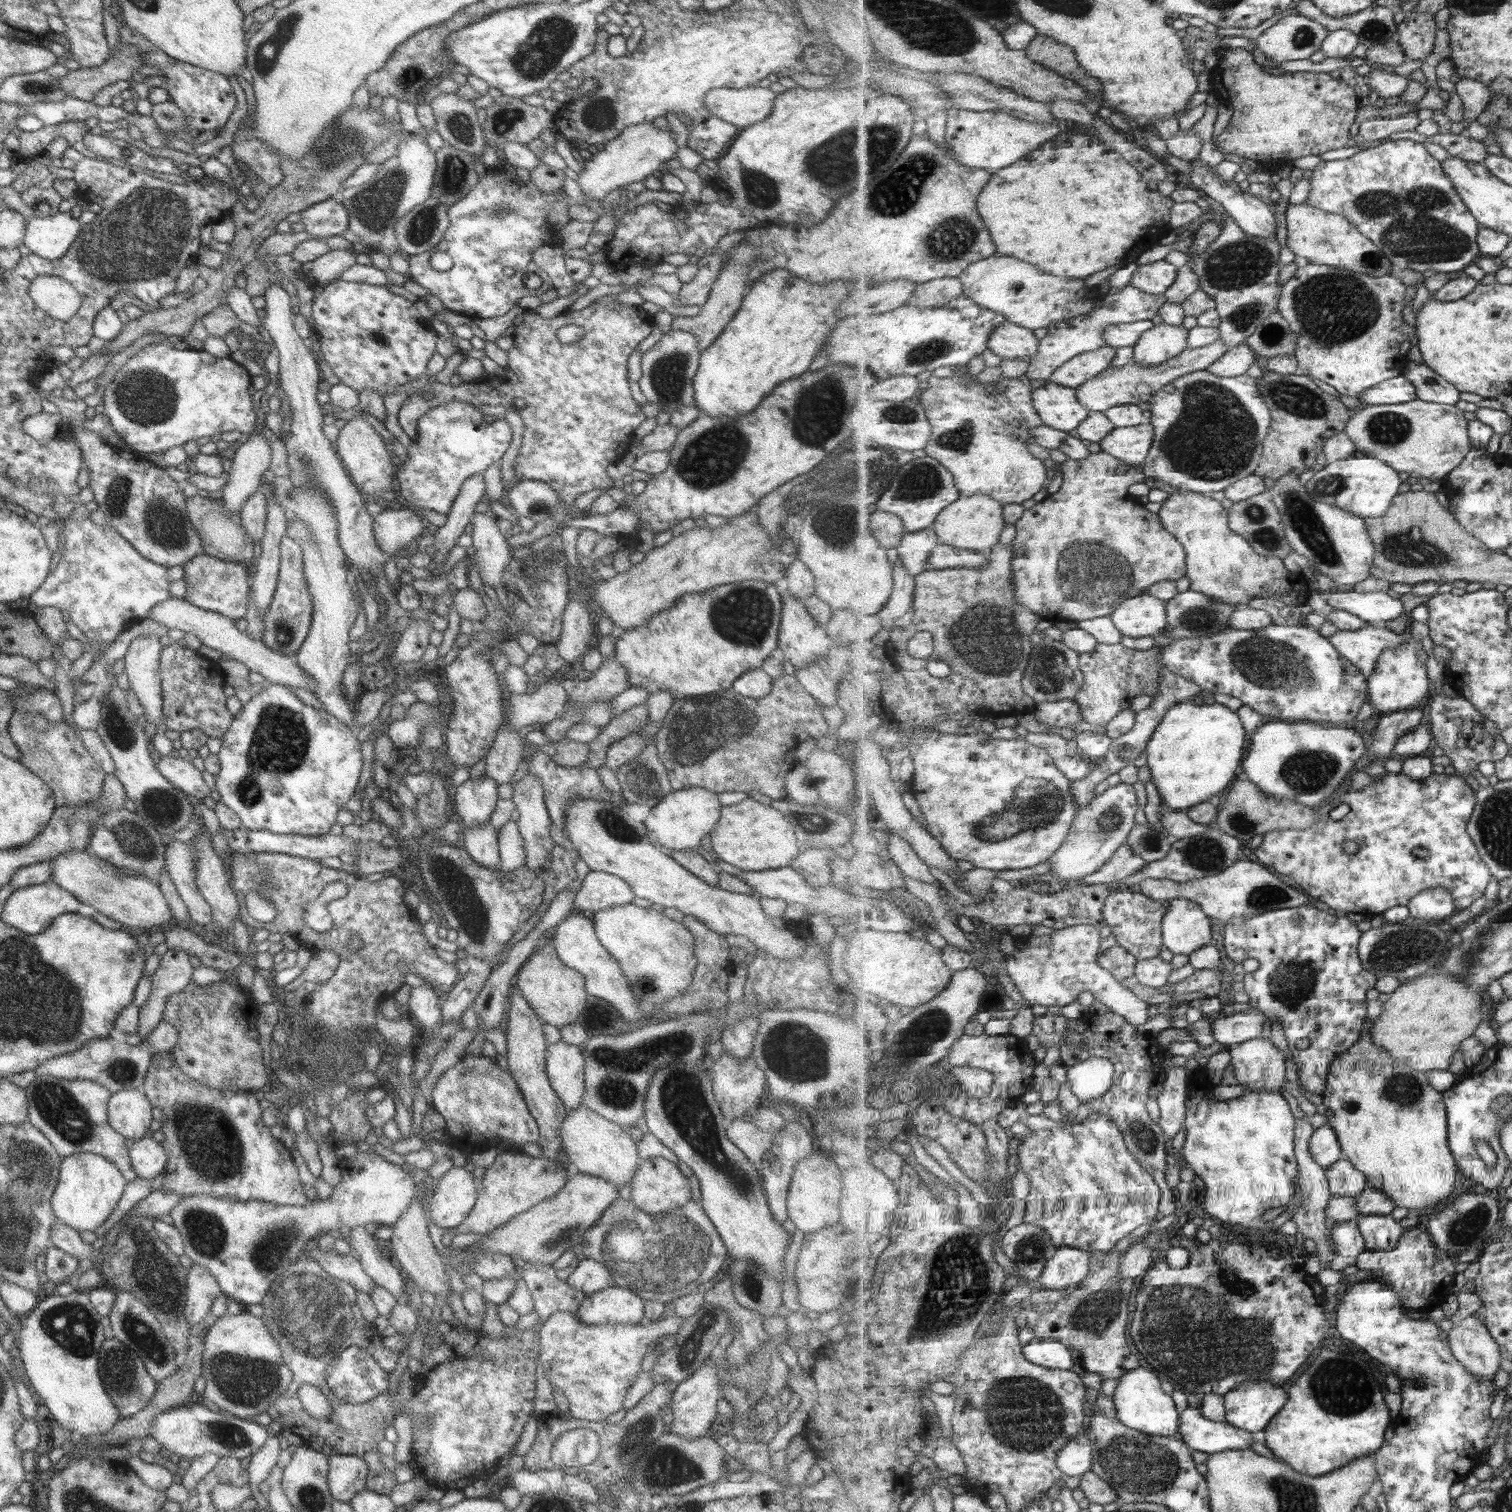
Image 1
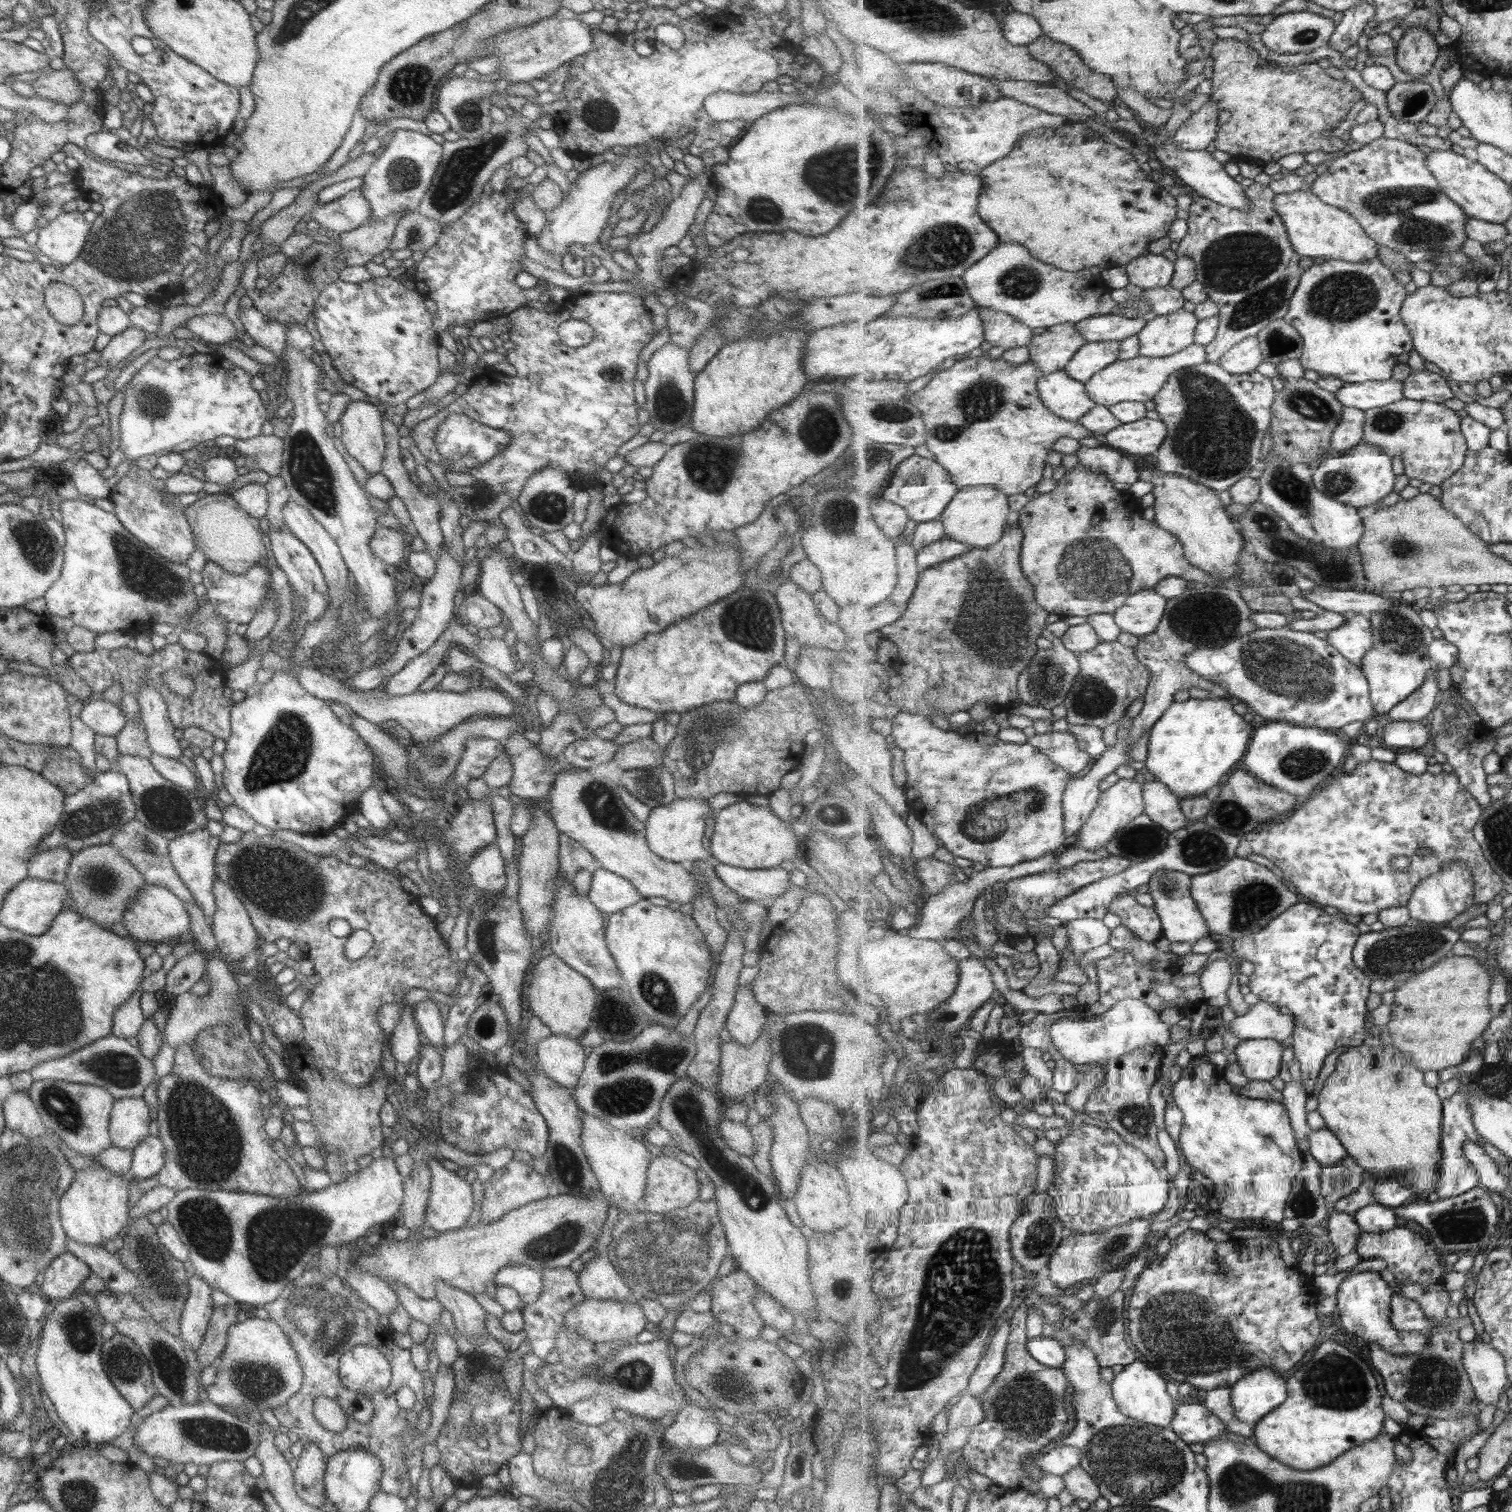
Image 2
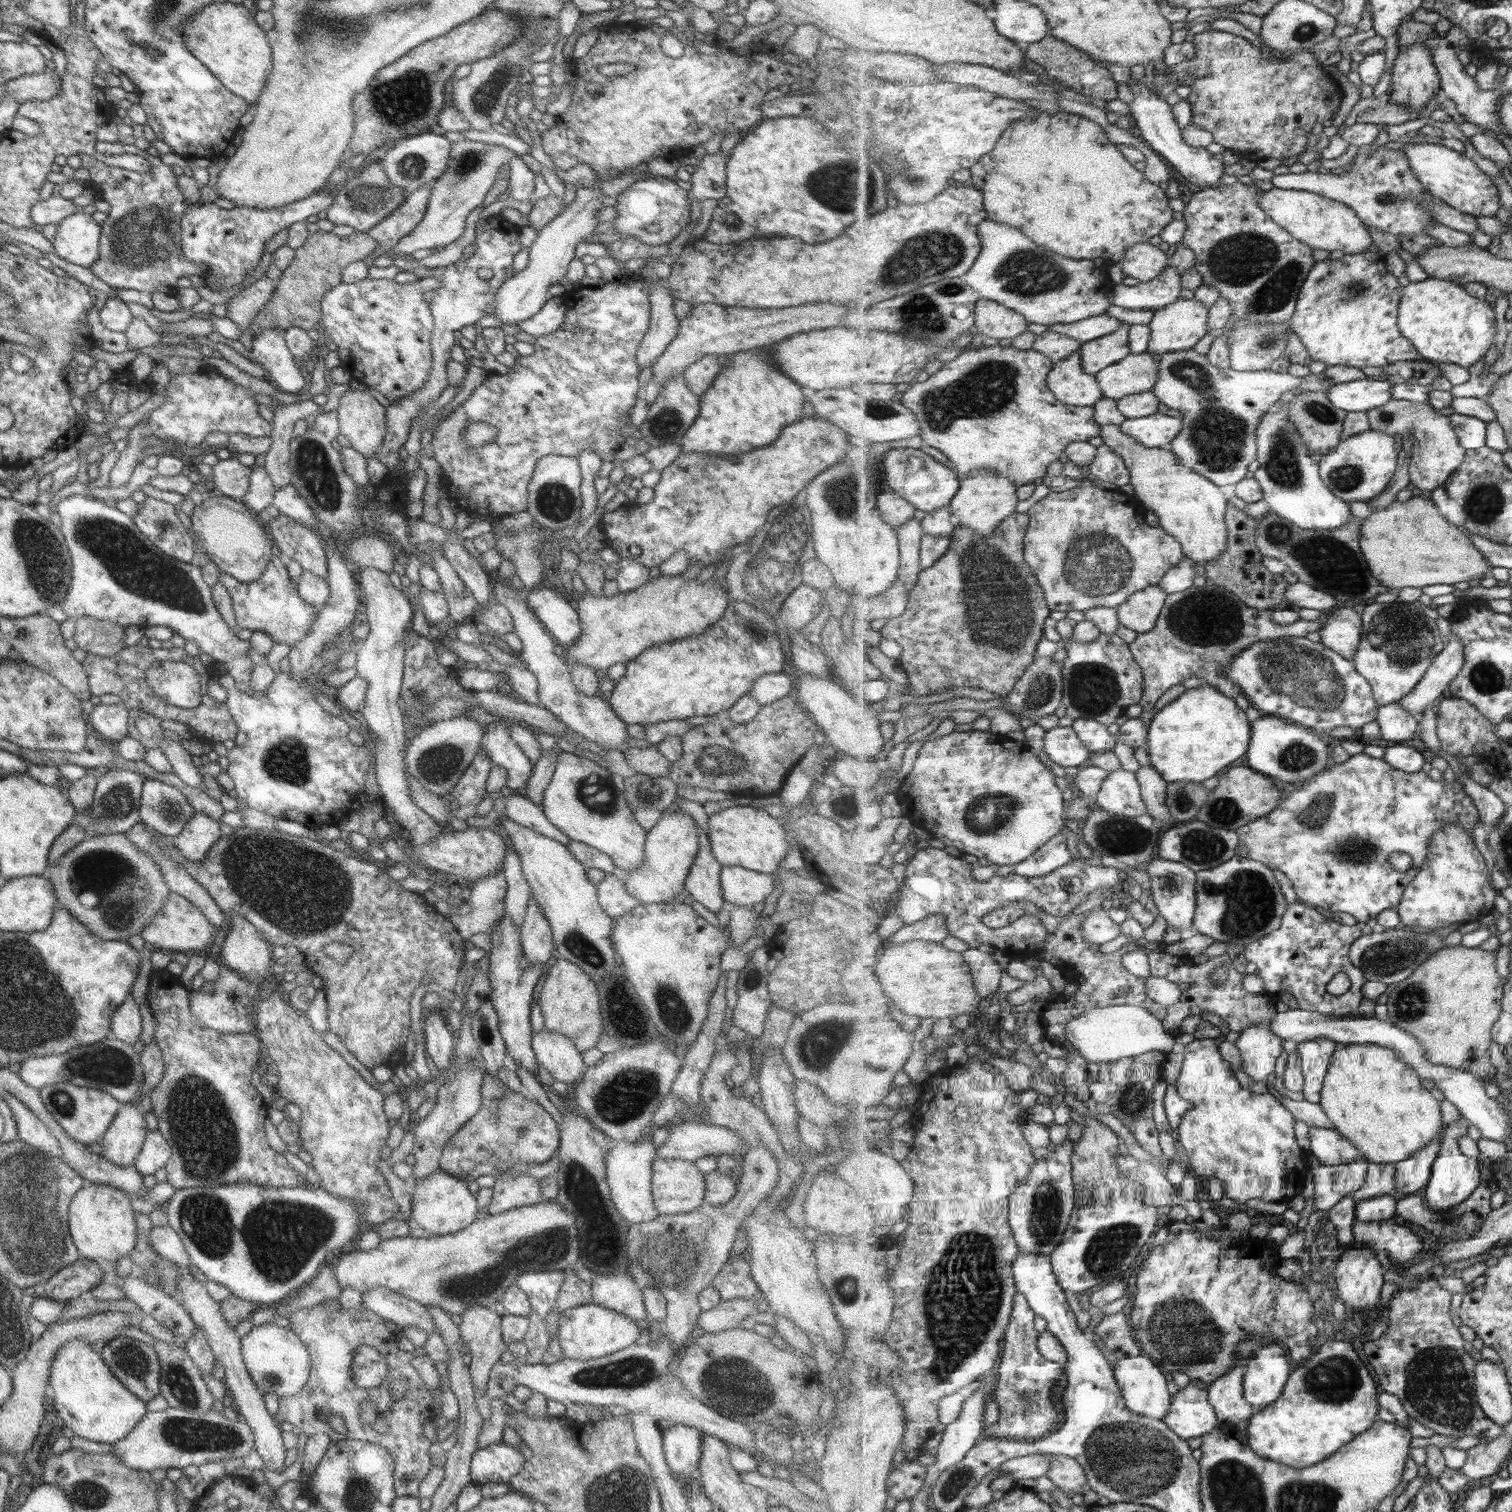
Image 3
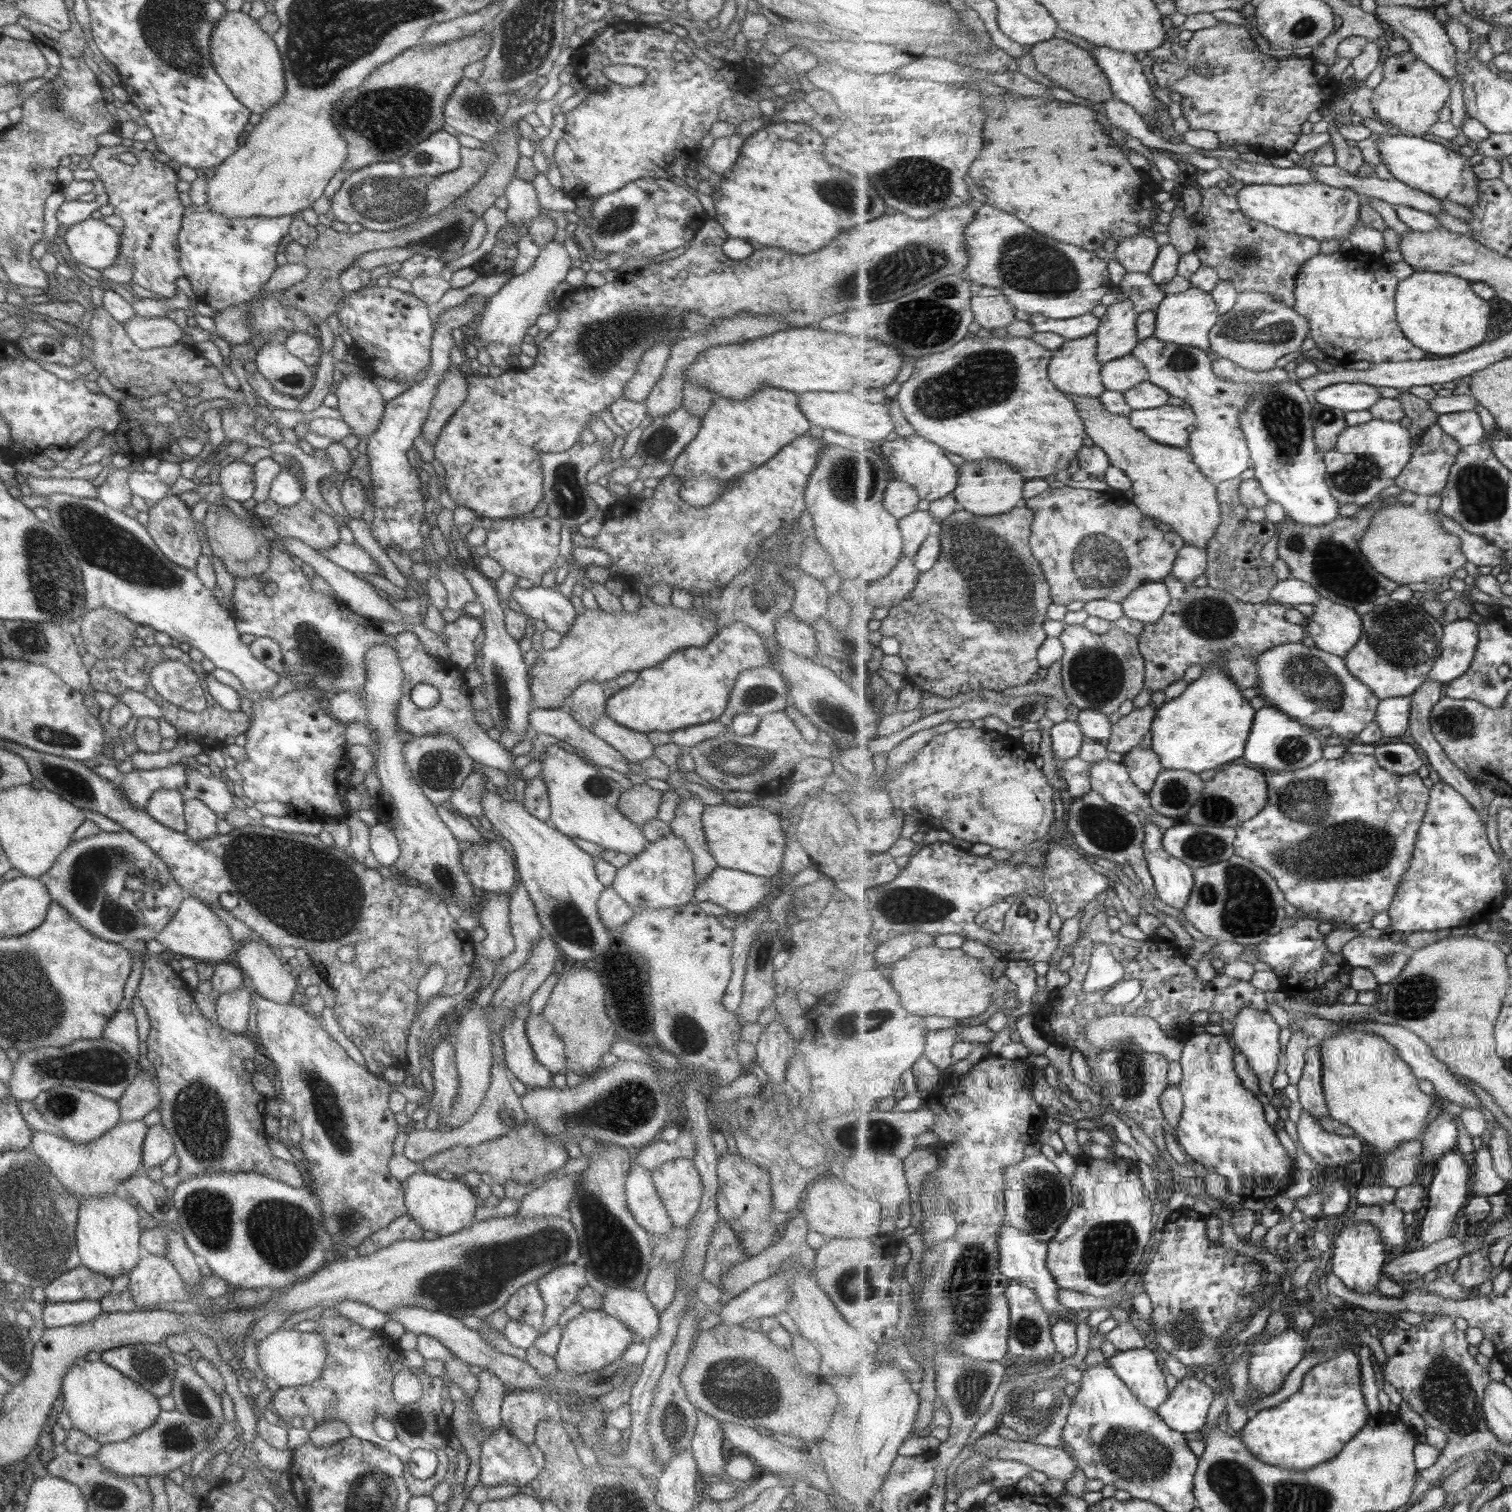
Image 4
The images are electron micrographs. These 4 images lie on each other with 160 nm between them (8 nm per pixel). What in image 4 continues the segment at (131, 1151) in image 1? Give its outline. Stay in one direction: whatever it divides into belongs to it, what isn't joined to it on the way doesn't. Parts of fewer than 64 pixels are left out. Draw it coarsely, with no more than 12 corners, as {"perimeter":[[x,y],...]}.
{"perimeter":[[161,1124],[147,1127],[141,1167],[159,1167],[173,1155]]}

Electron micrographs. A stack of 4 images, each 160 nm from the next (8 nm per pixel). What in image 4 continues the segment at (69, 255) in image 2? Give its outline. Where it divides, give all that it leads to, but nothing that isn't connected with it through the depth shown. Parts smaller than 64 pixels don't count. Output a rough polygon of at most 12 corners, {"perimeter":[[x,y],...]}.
{"perimeter":[[90,217],[63,238],[78,264],[99,271],[118,256],[119,235]]}

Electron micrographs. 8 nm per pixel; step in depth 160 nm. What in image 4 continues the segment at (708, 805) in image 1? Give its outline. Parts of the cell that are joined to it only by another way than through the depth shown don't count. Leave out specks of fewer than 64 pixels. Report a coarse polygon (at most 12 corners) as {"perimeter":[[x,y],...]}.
{"perimeter":[[674,834],[616,869],[611,887],[634,914],[681,907],[696,887]]}

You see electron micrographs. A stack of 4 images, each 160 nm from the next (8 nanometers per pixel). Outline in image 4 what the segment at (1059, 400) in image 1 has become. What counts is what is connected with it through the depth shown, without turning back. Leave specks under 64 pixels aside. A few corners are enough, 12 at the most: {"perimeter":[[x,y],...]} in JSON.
{"perimeter":[[1098,334],[1066,339],[1050,379],[1065,394],[1100,397],[1106,389]]}

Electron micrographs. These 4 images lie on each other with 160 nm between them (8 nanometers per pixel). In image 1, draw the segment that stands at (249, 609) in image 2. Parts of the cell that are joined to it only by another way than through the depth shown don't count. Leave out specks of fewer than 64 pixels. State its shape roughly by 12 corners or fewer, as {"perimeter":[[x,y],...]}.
{"perimeter":[[205,553],[185,563],[183,599],[233,622],[250,587],[244,563]]}

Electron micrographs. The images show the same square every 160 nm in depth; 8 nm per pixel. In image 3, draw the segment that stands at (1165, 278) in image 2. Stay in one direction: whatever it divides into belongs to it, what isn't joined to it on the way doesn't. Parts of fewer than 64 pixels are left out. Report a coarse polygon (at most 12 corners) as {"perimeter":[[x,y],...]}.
{"perimeter":[[1139,243],[1121,262],[1129,277],[1149,282],[1169,270],[1158,245]]}

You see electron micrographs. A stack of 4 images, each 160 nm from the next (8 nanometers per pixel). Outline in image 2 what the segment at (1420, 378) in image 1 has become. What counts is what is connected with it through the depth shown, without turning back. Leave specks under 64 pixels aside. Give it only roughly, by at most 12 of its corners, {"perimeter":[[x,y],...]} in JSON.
{"perimeter":[[1426,369],[1404,380],[1405,398],[1445,404],[1455,396],[1445,378]]}

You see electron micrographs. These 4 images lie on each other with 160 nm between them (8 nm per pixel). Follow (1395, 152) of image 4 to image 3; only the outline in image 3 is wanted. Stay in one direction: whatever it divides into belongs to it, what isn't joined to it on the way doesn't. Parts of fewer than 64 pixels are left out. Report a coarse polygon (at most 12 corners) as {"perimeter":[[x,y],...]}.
{"perimeter":[[1444,143],[1406,144],[1435,199],[1475,217],[1503,208],[1499,190]]}

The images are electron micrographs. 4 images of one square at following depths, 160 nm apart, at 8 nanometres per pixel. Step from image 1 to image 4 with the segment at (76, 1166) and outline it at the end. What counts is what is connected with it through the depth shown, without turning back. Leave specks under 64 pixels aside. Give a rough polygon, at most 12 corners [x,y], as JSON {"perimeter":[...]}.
{"perimeter":[[119,1194],[79,1204],[80,1265],[113,1279],[138,1263],[138,1214]]}

